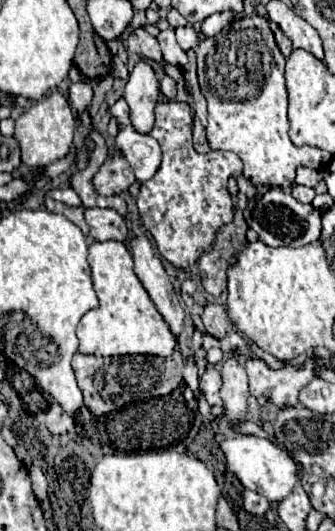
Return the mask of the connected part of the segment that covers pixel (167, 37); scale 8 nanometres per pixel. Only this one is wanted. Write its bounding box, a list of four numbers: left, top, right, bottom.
[157,28,187,67]

